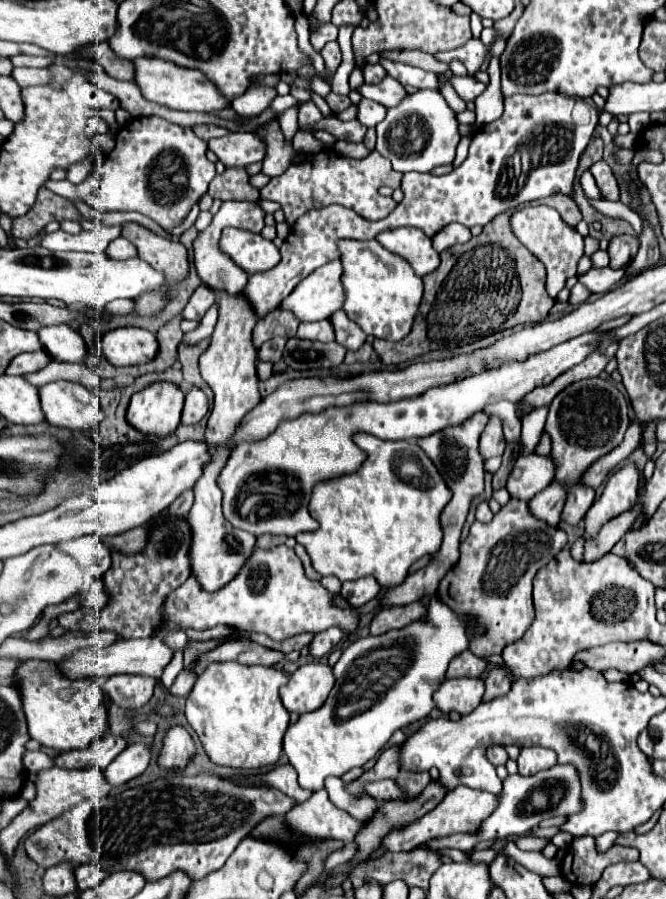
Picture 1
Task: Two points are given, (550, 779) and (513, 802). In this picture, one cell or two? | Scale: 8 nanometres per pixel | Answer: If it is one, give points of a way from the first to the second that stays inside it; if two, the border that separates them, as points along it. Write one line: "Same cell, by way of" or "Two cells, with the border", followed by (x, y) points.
Same cell, by way of (513, 792)

